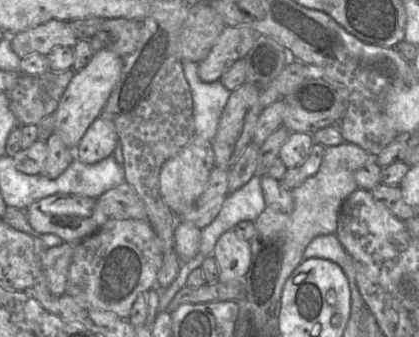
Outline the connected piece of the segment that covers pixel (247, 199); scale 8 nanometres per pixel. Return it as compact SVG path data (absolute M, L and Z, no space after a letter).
M254 175L245 185L243 185L235 192L229 194L226 197L222 208L219 211L218 215L215 217L215 219L208 226L204 227L201 230L200 247L197 255L188 262L180 262L178 275L174 282L168 288L162 290L155 289L158 293L159 298L158 313L167 310L168 304L170 303L174 295L186 286L186 280L190 272L196 268L201 267L203 261L208 256L213 256L212 254L215 248L215 244L223 233L232 229L240 221L248 220L255 222L255 220L263 212L265 207L266 203L264 201L261 188L261 176Z

